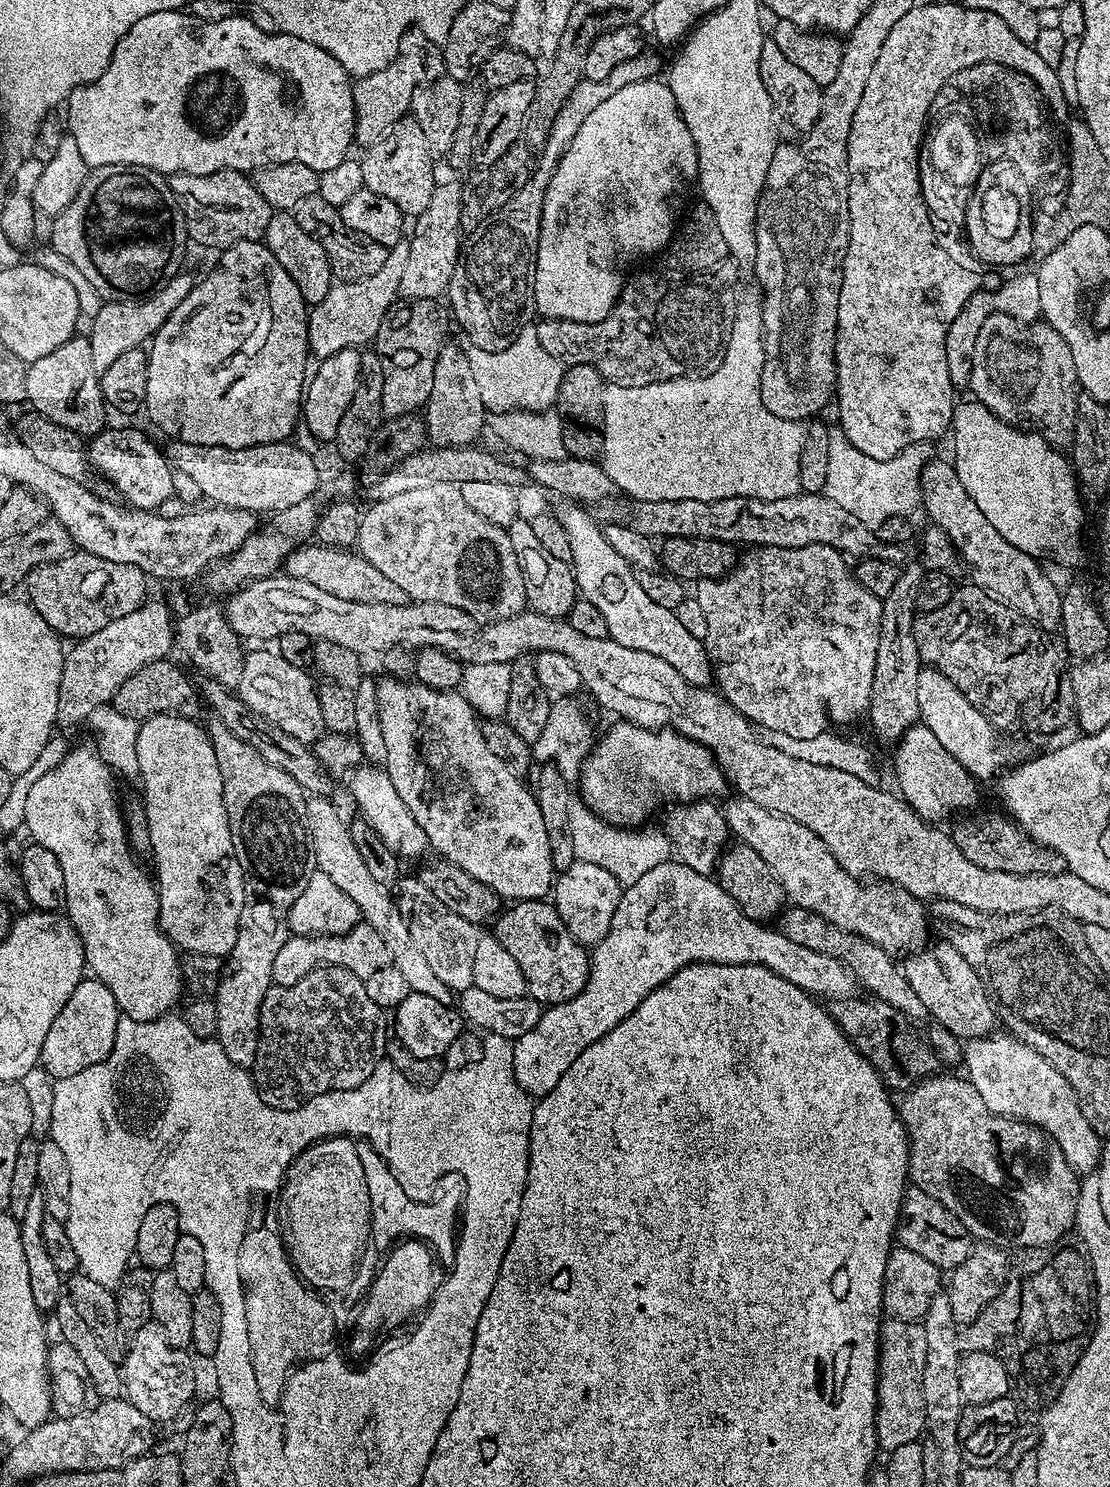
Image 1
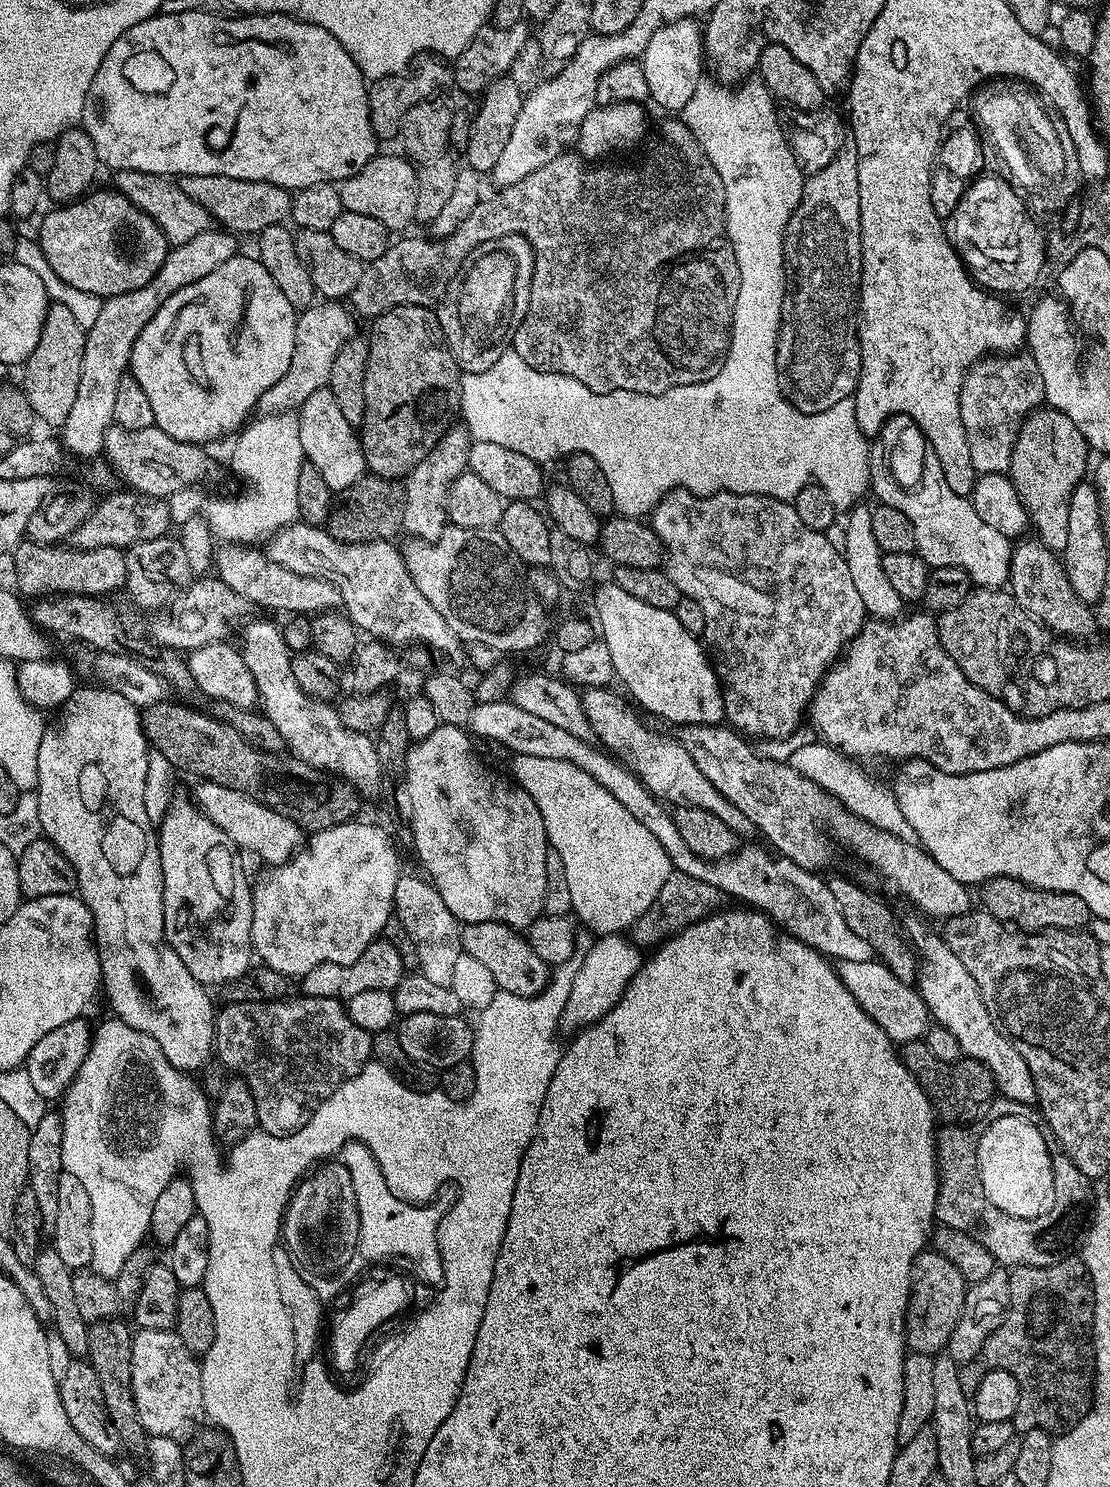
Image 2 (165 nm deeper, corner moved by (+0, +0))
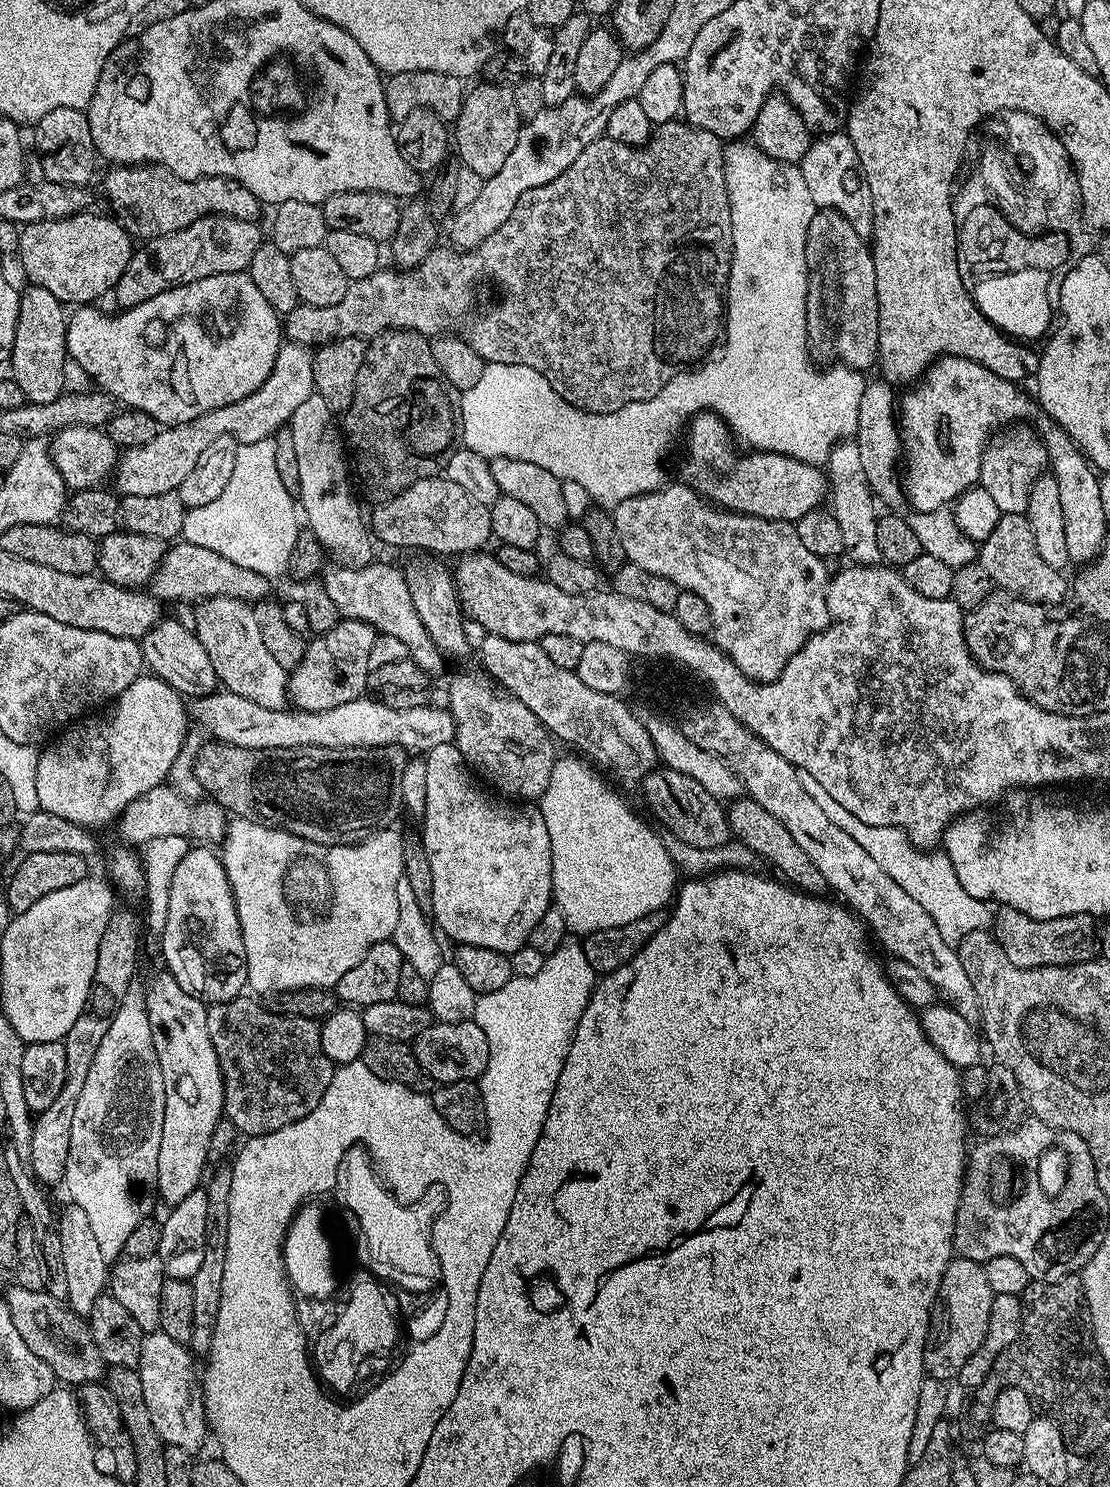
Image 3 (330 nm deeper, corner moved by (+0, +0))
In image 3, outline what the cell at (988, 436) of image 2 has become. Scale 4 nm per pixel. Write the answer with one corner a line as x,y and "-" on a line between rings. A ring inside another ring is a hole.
1012,426
1000,435
989,443
982,454
979,487
984,488
990,498
994,498
994,506
998,506
1002,514
1027,513
1030,490
1036,479
1045,475
1048,451
1044,449
1043,439
1037,433
1035,436
1028,426

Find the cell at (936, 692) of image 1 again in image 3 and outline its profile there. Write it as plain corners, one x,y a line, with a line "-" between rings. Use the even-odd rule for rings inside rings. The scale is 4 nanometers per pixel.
849,438
841,440
839,444
830,450
828,463
826,465
826,479
830,485
830,511
832,517
838,522
838,530
842,530
842,546
844,547
843,555
849,556
852,564
880,564
880,551
878,550
878,519
877,501
872,495
871,489
868,488
865,471
862,470
862,454
860,447
857,446
855,439

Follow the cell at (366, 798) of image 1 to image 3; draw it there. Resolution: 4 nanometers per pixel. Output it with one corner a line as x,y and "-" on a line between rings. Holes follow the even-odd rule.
210,596
200,606
194,631
206,654
210,654
217,681
227,691
242,694
242,698
250,698
250,702
258,702
258,706
284,708
290,700
287,693
289,673
278,666
270,650
266,650
258,618
254,618
253,605
229,596

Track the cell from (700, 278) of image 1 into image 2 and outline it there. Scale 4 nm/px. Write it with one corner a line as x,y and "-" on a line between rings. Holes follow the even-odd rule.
664,118
660,129
656,132
656,141
648,152
648,157
636,168
615,168
612,162
592,163
586,162
585,157
569,150
562,153
554,162
546,162
546,166
538,166
534,174
526,174
522,182
514,182
514,186
493,191
493,196
482,198
474,210
449,236
439,238
427,238
428,240
400,240
389,243
386,254
382,258
374,258
364,265
362,279
352,291
350,308
357,317
368,316
375,318
394,306
429,306
439,305
444,299
446,290
452,287
452,281
456,278
456,271
460,269
460,262
467,256
474,246
478,246
487,240
502,238
510,234
525,236
530,242
534,254
534,272
530,282
530,302
526,306
526,314
518,326
518,330
512,335
511,351
522,362
534,366
543,372
557,372
563,376
574,378
582,382
595,392
633,392
634,394
646,394
657,396
671,388
684,388
688,384
701,384
716,375
716,369
723,364
728,347
732,341
732,315
734,314
734,302
738,298
738,286
740,285
740,271
732,244
728,240
728,227
724,217
724,187
718,170
706,158
706,154
700,148
700,143
694,138
694,134
684,125
683,119

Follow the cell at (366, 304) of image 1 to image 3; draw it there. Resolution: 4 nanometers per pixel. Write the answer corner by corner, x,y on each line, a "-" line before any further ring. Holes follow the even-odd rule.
281,343
274,370
270,370
270,378
266,378
266,382
258,386
254,394
230,406
210,410
210,414
202,414
185,424
161,427
156,437
146,442
146,446
127,449
119,457
116,466
115,491
121,497
175,492
185,480
186,474
194,470
194,462
198,462
210,442
227,436
237,440
240,445
273,439
291,421
294,410
298,410
298,406
302,406
302,402
306,402
306,398
310,398
316,391
313,355
313,349
307,344

